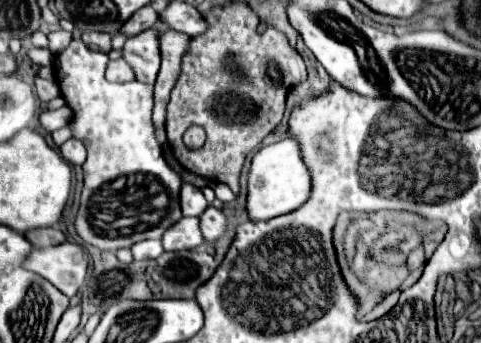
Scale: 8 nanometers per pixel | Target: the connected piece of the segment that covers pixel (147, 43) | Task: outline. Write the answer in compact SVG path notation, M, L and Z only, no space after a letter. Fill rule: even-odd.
M159 22L157 28L149 28L133 38L129 38L123 46L123 58L129 60L131 68L135 68L137 80L145 84L153 84L161 66L161 46L159 38L169 32L171 26Z

